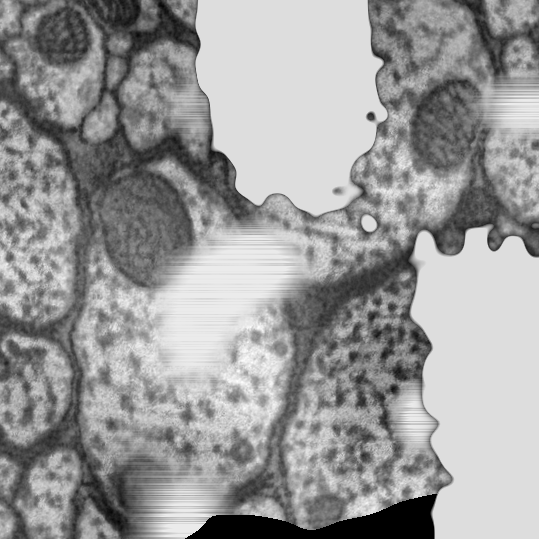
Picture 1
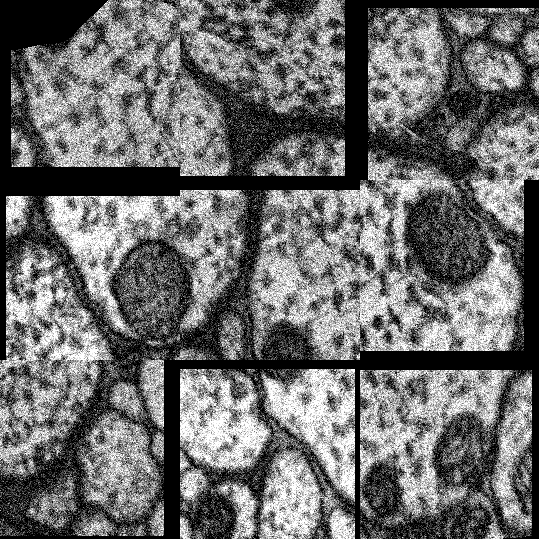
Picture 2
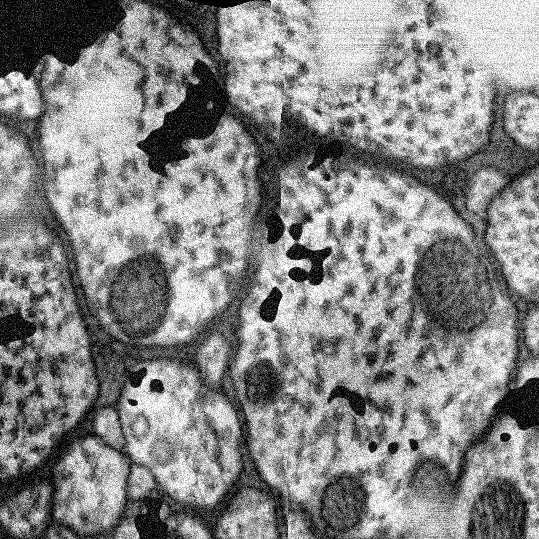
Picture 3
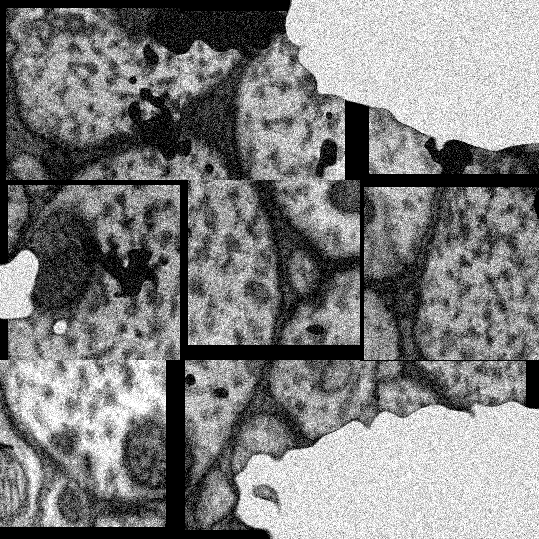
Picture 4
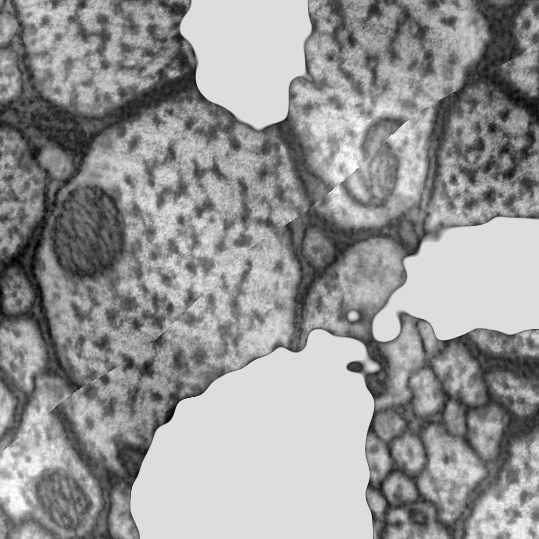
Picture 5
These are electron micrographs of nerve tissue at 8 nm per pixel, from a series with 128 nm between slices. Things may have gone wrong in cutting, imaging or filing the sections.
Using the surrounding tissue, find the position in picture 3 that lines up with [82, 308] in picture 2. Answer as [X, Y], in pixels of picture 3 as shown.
[72, 308]

